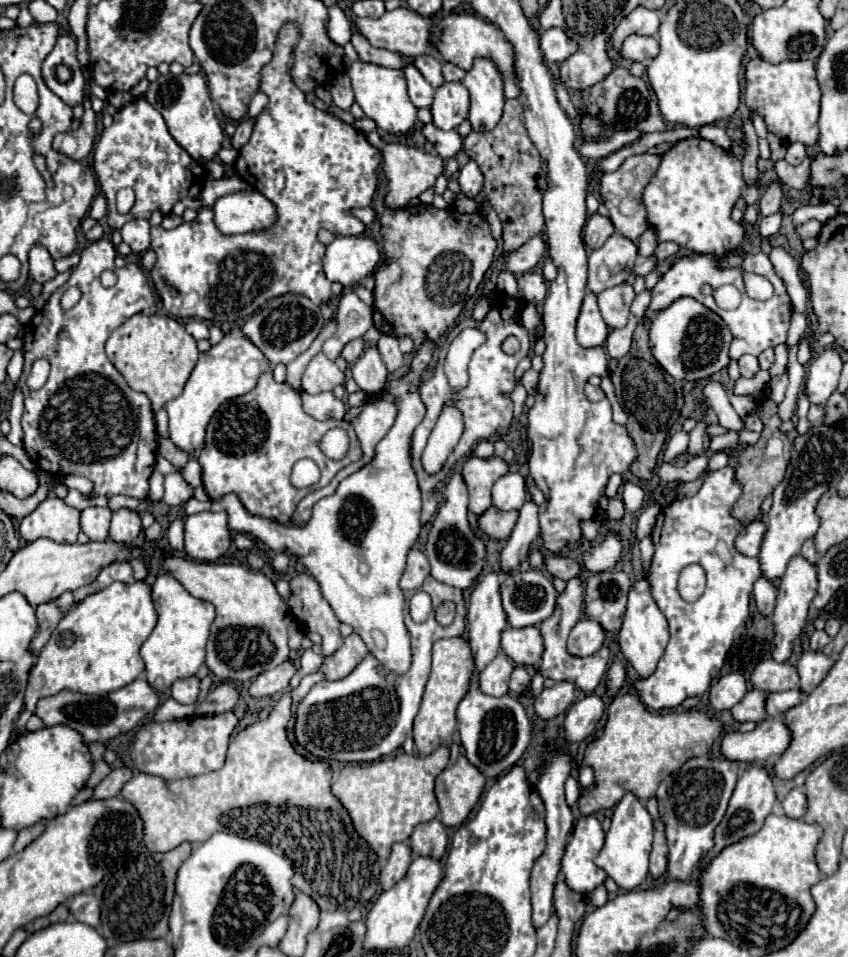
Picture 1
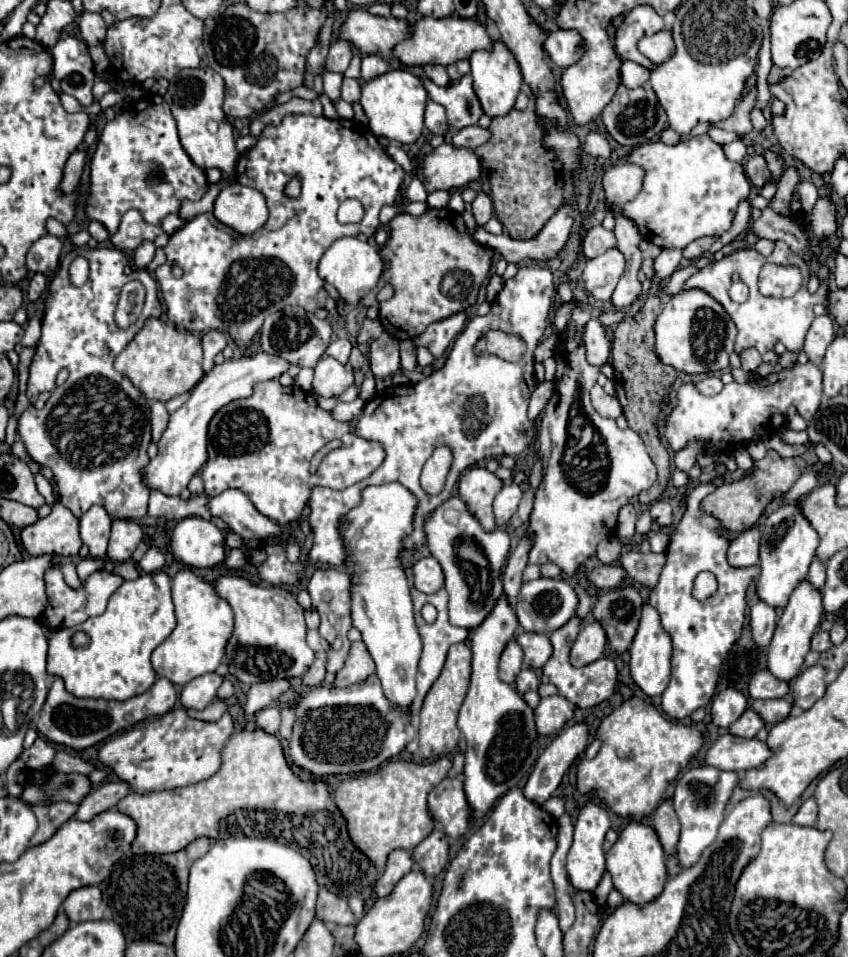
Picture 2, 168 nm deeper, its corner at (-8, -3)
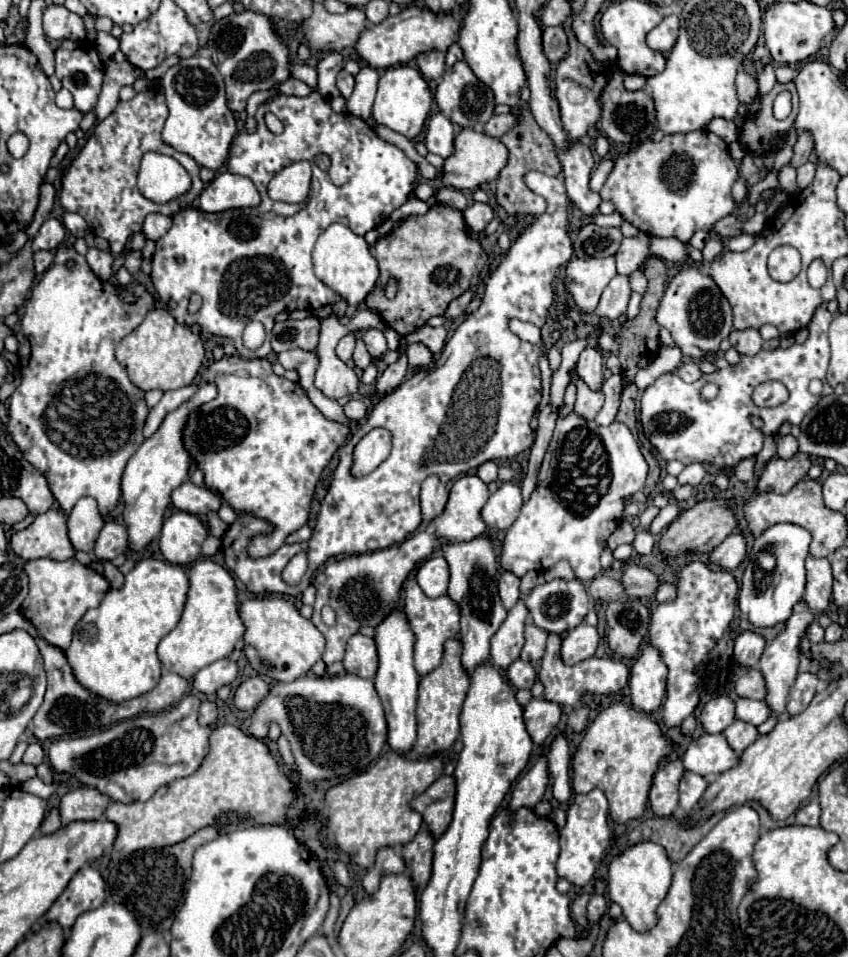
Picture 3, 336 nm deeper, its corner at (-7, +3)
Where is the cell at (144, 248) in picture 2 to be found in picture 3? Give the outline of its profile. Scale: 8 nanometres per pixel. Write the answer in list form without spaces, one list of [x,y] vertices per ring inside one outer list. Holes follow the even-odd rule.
[[[131,252],[131,254],[125,254],[125,268],[129,270],[131,276],[135,276],[141,268],[141,252]]]

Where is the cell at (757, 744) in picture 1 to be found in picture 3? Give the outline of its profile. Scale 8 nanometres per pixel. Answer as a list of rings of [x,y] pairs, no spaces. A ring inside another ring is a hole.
[[[703,734],[693,740],[683,756],[685,770],[703,778],[717,776],[739,762],[739,754],[731,750],[723,734]]]

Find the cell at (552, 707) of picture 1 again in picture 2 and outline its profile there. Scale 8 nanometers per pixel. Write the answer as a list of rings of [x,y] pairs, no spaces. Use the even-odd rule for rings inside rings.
[[[556,694],[542,698],[538,708],[534,710],[534,716],[536,716],[538,732],[548,736],[566,726],[566,722],[574,716],[574,706],[564,696]]]

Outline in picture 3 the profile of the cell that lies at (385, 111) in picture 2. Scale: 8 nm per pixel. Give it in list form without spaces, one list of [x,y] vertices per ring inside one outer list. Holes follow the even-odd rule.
[[[391,66],[381,74],[377,98],[375,98],[375,106],[373,106],[373,118],[377,124],[389,126],[391,130],[413,140],[419,136],[419,132],[425,126],[425,120],[431,114],[431,100],[433,100],[431,88],[429,88],[427,80],[419,74],[417,68],[413,68],[413,66]]]

